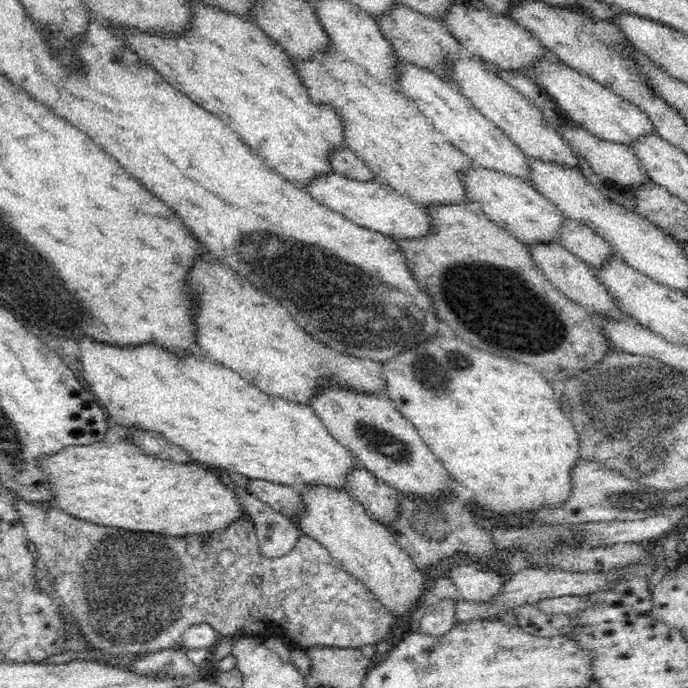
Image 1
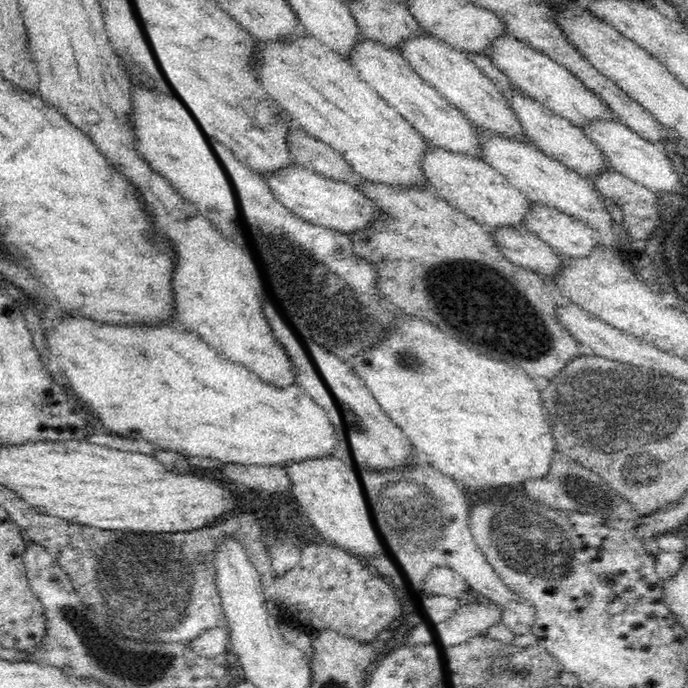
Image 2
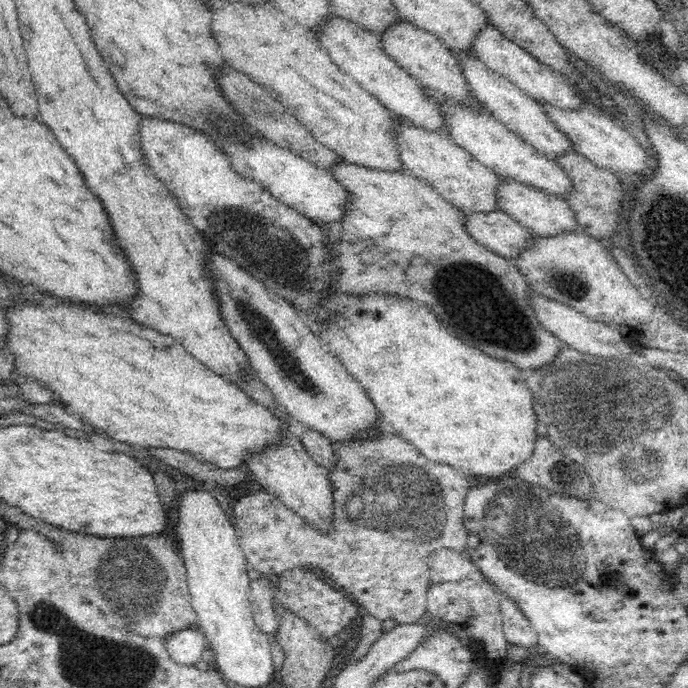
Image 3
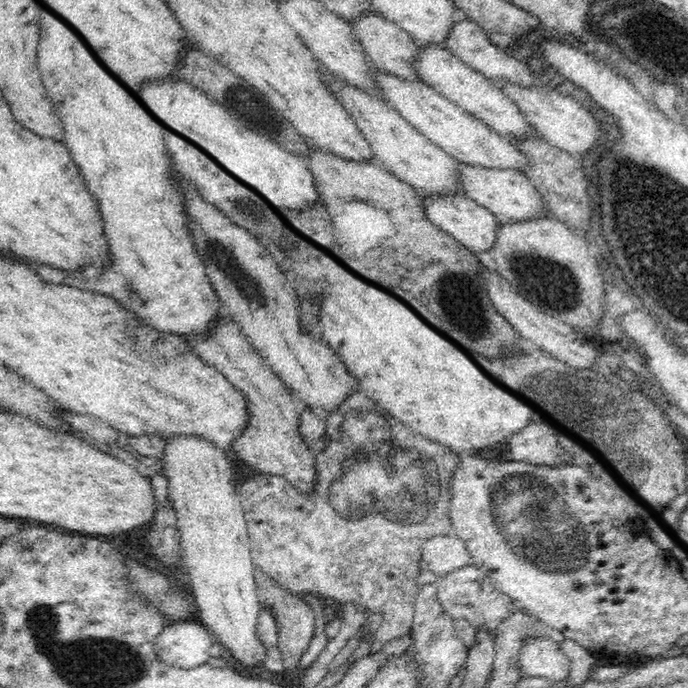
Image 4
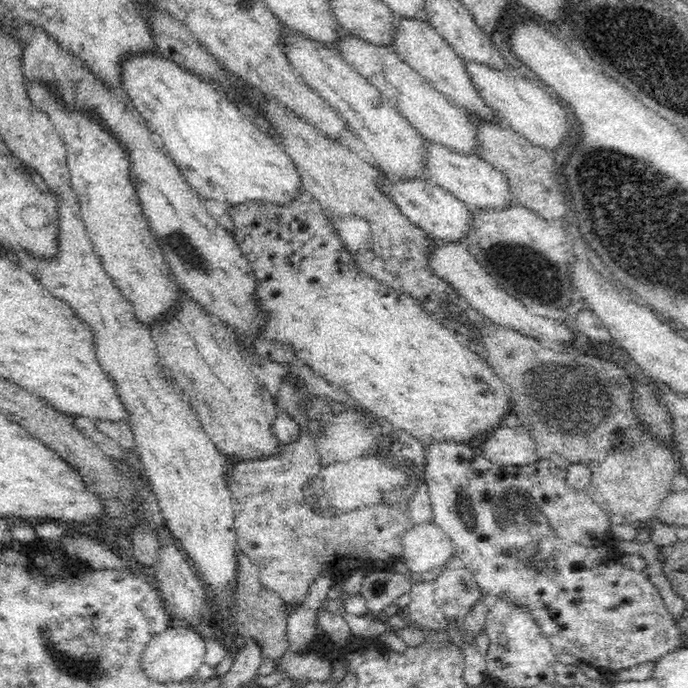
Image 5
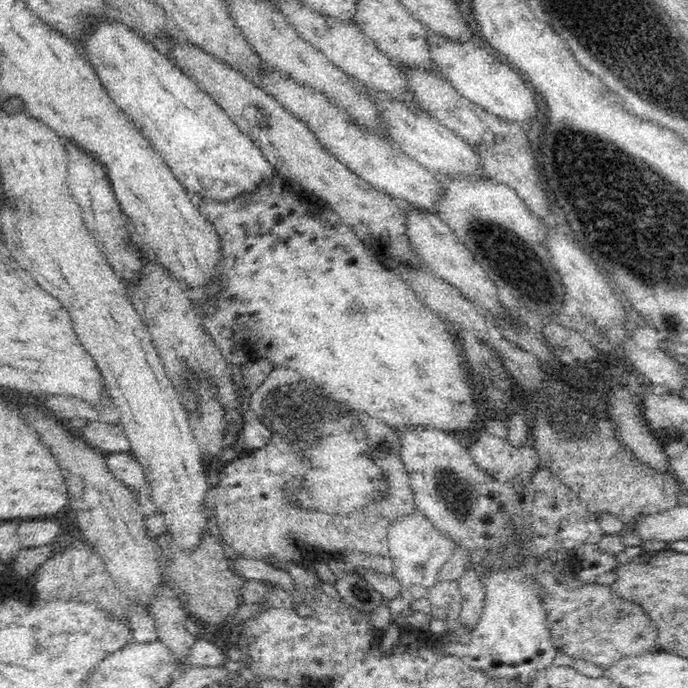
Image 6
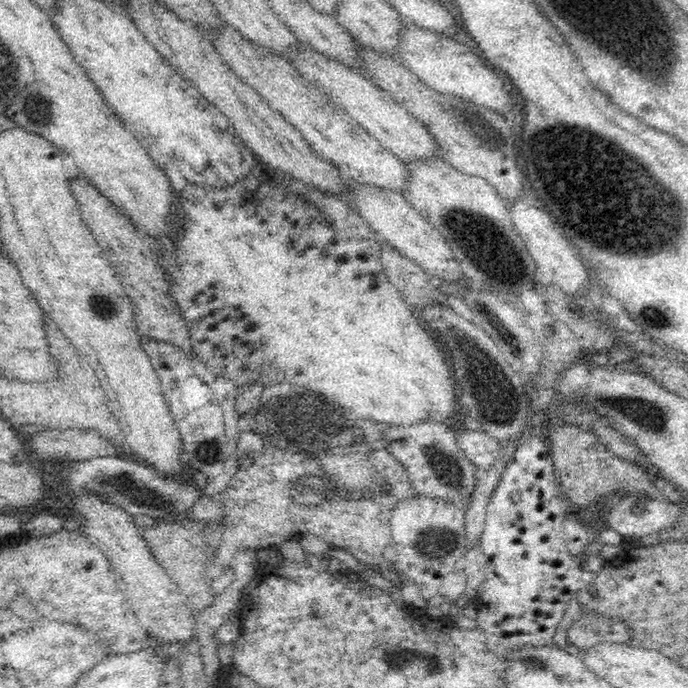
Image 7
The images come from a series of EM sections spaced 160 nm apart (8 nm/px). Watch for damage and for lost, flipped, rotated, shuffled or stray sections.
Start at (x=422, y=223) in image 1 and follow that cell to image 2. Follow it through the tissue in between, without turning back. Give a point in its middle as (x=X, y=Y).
(x=325, y=203)

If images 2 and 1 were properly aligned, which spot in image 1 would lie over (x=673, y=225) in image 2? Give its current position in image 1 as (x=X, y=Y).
(x=671, y=221)

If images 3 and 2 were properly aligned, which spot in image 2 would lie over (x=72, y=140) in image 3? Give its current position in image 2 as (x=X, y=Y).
(x=80, y=135)

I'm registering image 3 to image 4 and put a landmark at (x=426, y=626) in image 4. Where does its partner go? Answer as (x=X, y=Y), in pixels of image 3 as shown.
(x=422, y=628)

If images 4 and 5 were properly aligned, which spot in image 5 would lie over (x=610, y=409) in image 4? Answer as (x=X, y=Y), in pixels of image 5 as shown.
(x=613, y=386)

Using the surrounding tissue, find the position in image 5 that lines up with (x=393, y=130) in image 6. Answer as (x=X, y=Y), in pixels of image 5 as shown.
(x=396, y=141)

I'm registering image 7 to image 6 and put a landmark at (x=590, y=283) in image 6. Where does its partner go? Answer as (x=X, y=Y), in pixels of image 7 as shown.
(x=583, y=278)

